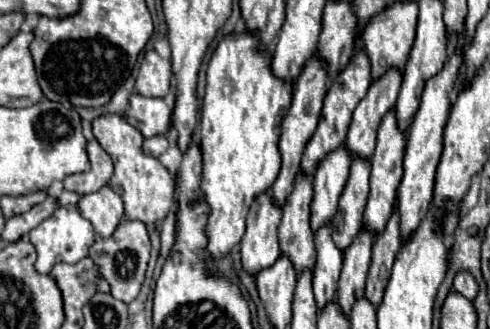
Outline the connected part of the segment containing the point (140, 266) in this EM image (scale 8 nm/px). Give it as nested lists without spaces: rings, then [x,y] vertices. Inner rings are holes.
[[[122,219],[116,231],[108,239],[100,239],[92,245],[88,257],[96,263],[98,273],[110,283],[112,295],[124,303],[130,303],[144,283],[146,263],[150,259],[150,237],[146,231],[146,225],[140,221],[128,221]]]

